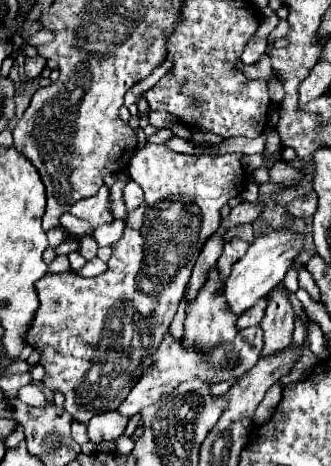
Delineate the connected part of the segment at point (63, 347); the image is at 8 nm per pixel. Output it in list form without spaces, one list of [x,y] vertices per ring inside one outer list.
[[[147,144],[137,150],[129,162],[129,176],[143,188],[145,202],[127,214],[125,232],[117,246],[111,246],[113,254],[107,262],[107,272],[95,278],[83,278],[75,272],[45,274],[37,280],[41,304],[27,342],[41,350],[41,366],[45,366],[47,372],[43,384],[65,394],[65,410],[75,420],[87,424],[93,414],[115,410],[127,398],[141,374],[153,364],[149,358],[169,334],[169,324],[185,294],[197,254],[221,224],[219,210],[245,188],[245,170],[239,164],[239,158],[239,154],[181,154],[165,144]]]

